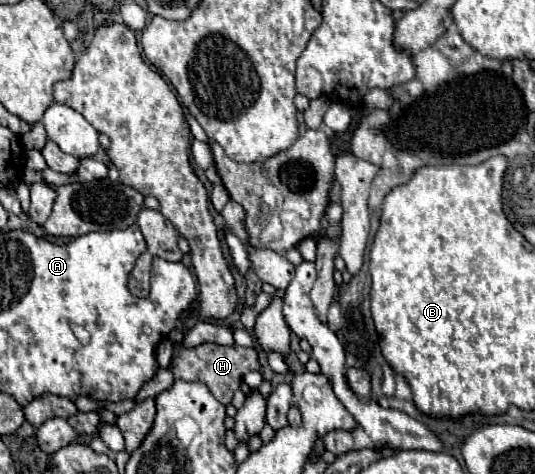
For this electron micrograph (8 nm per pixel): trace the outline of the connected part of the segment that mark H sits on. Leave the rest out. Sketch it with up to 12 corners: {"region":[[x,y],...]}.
{"region":[[213,342],[173,356],[175,378],[199,380],[223,404],[247,372],[255,348]]}

